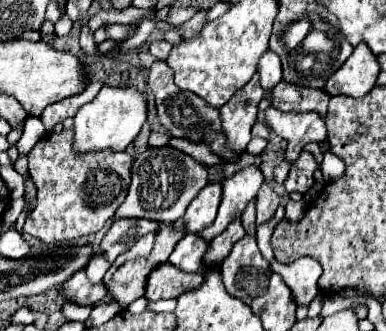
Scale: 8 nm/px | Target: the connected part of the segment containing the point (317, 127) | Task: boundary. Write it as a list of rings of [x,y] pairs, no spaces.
[[[276,108],[266,110],[266,124],[280,136],[288,140],[286,162],[296,162],[304,144],[326,140],[326,124],[320,114],[314,112],[282,112]]]

